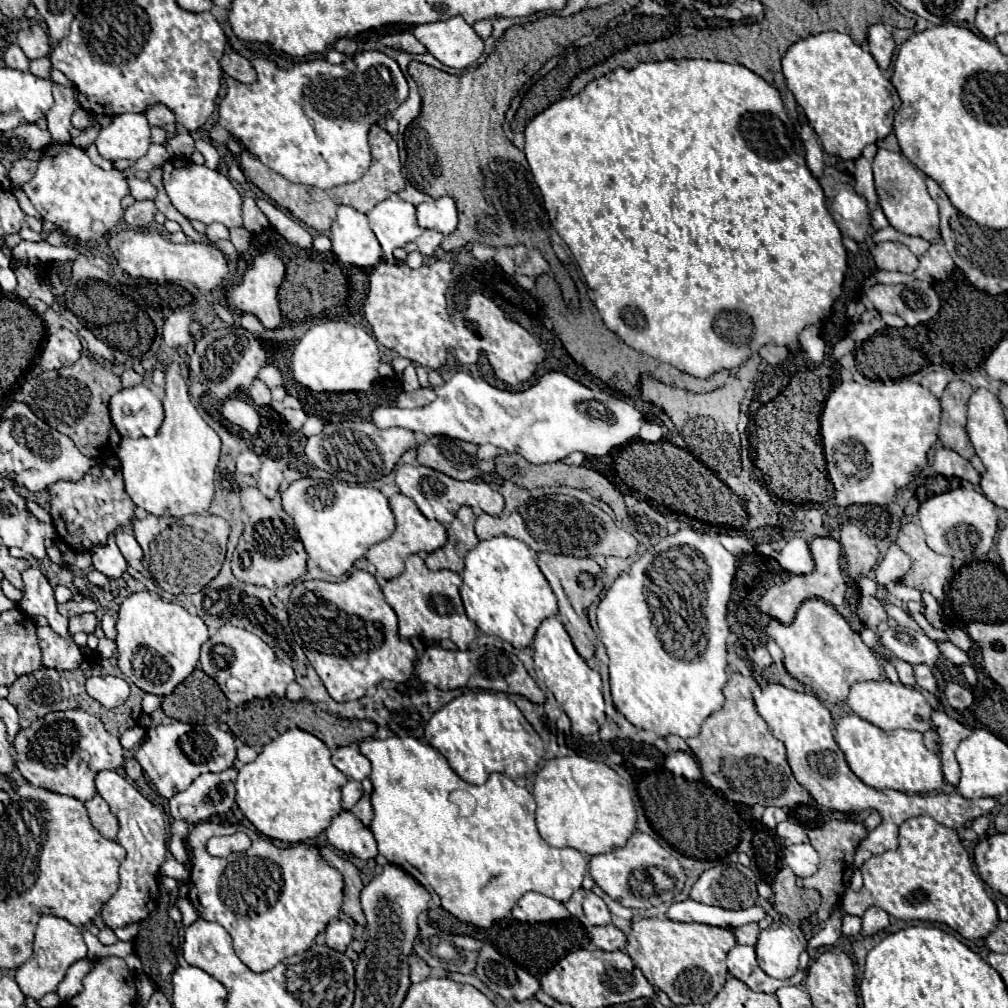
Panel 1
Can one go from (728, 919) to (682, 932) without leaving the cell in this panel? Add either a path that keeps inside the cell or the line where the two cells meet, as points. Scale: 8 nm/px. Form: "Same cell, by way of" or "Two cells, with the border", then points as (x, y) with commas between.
Two cells, with the border (663, 916), (678, 923), (703, 923), (704, 925), (713, 925), (714, 927), (733, 930)

